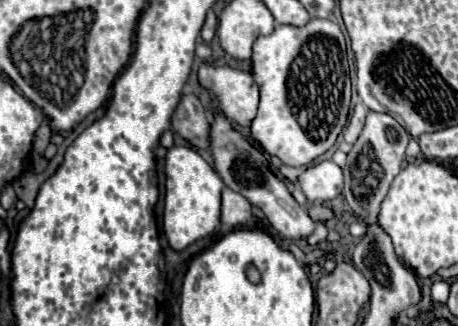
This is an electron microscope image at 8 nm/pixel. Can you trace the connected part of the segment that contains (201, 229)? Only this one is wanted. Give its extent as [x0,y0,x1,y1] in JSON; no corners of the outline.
[163,146,225,250]

